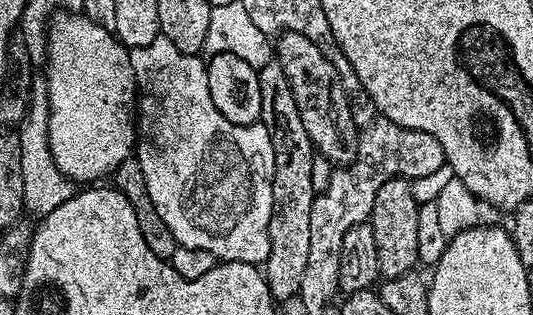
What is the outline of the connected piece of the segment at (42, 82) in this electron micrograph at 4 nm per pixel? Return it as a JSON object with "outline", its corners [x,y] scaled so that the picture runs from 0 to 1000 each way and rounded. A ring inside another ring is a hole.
{"outline":[[[64,238],[56,267],[54,330],[49,362],[36,397],[39,451],[39,524],[43,527],[43,641],[45,670],[64,692],[96,679],[133,629],[141,606],[139,575],[116,552],[111,527],[103,527],[103,502],[92,460],[92,273],[86,244]]]}

